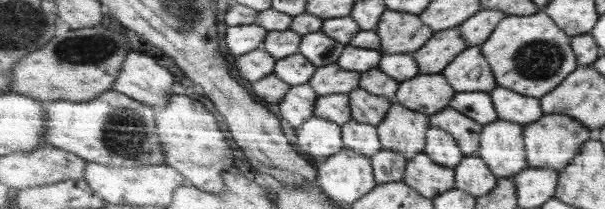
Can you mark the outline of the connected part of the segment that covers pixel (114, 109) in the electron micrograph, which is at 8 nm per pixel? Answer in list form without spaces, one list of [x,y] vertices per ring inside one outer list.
[[[111,89],[89,101],[47,102],[47,145],[81,156],[87,163],[111,167],[149,167],[165,165],[165,149],[158,135],[153,106],[139,103],[123,92]]]

